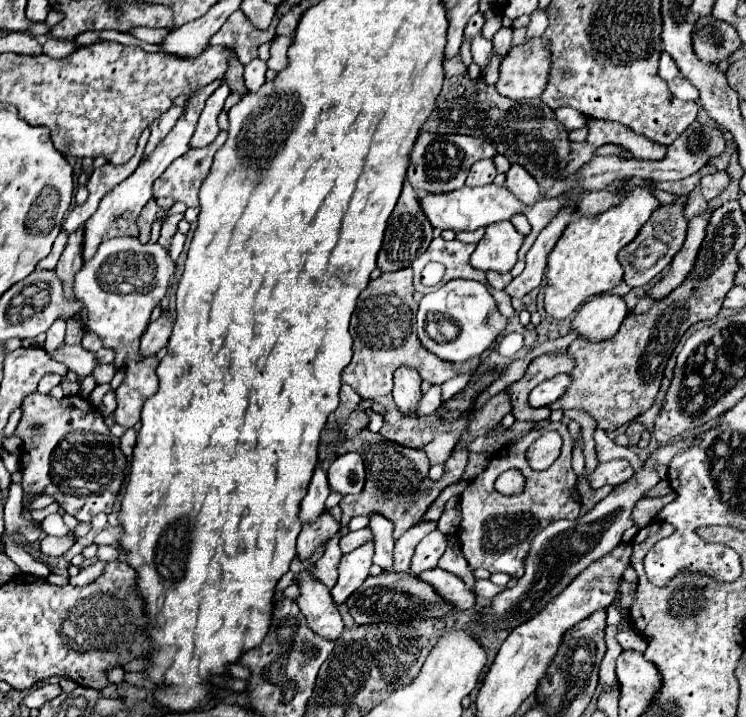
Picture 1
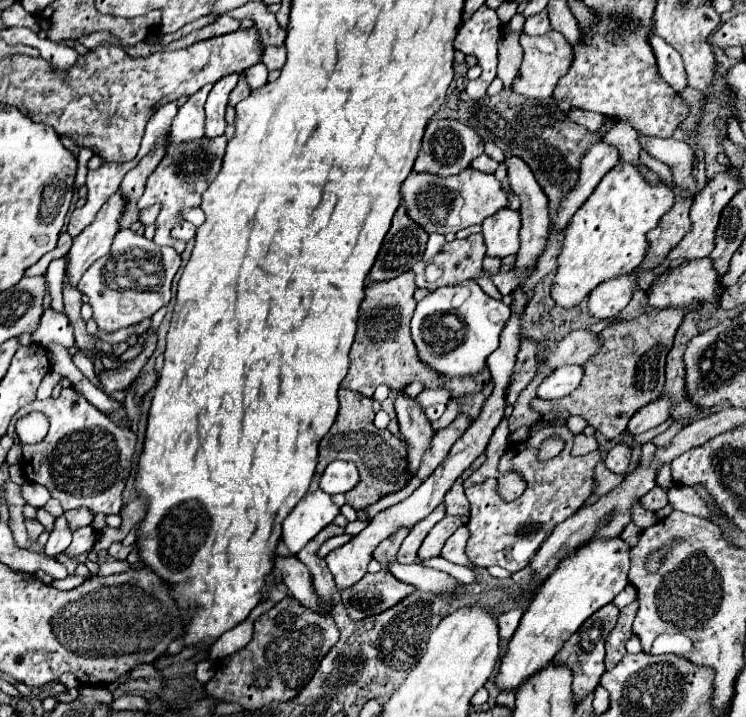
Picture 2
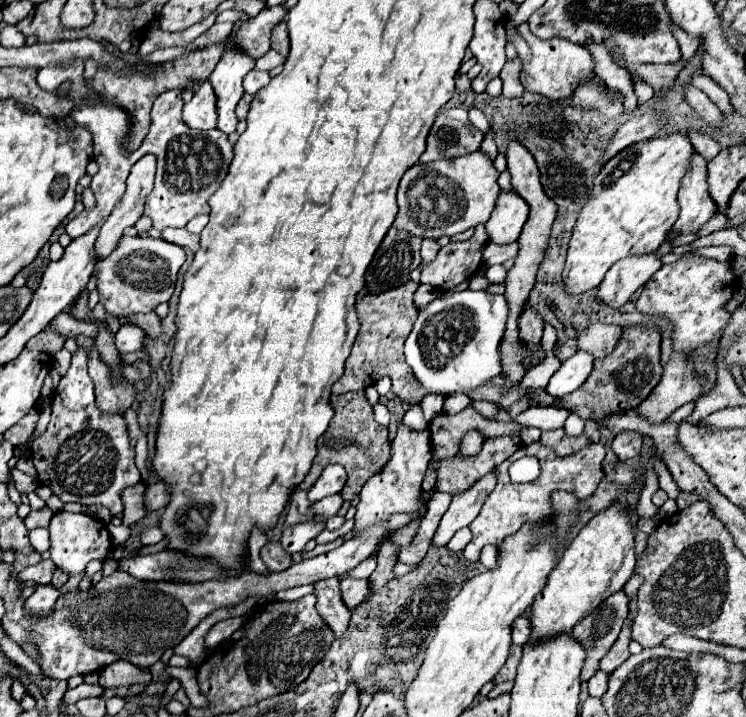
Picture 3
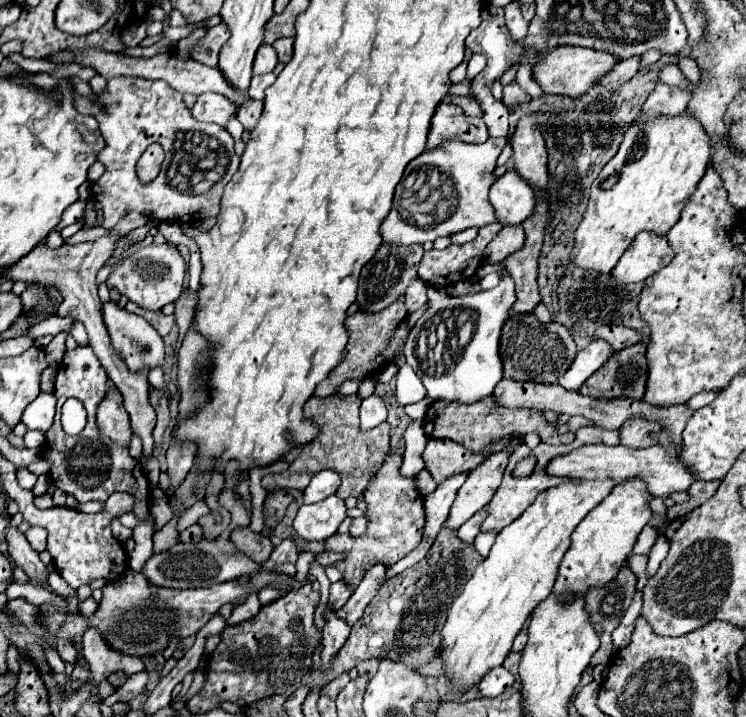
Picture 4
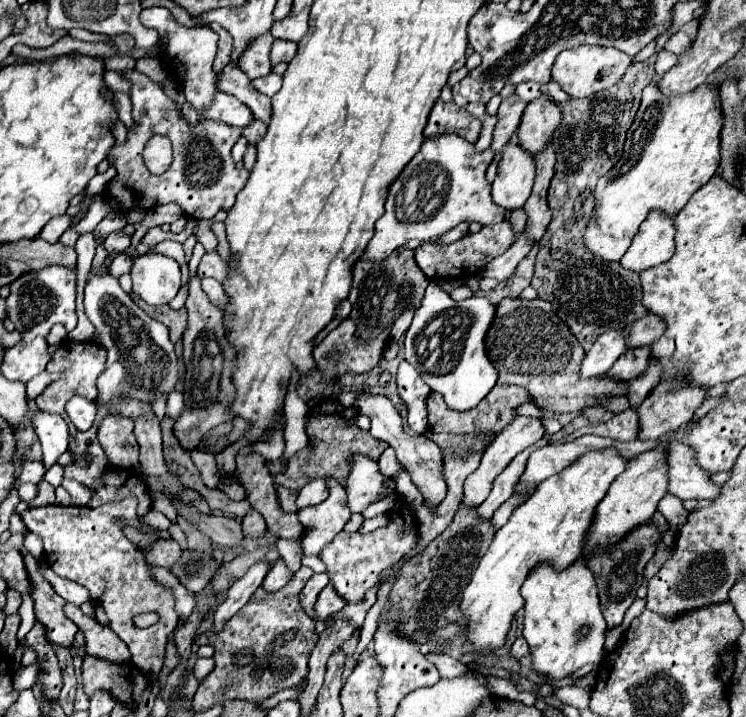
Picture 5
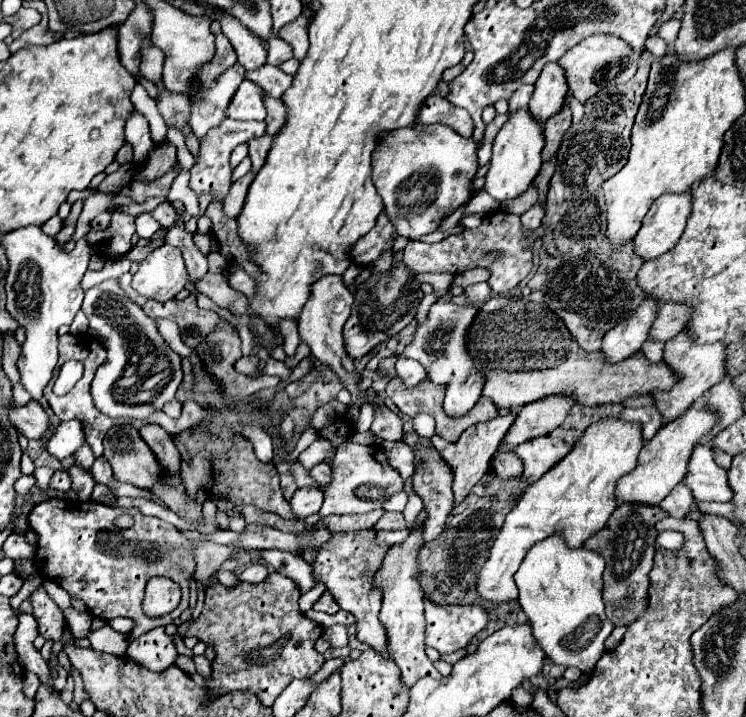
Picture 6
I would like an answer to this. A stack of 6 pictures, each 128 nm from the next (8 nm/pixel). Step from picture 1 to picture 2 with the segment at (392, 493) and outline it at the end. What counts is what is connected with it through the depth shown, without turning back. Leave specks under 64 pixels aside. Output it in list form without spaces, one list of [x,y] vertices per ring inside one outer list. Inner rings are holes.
[[[338,390],[340,410],[336,422],[328,430],[328,434],[320,440],[318,446],[318,470],[324,470],[332,460],[348,460],[354,462],[360,472],[360,484],[346,494],[346,502],[352,508],[366,508],[378,502],[382,496],[398,492],[406,482],[406,444],[400,438],[394,438],[388,430],[378,430],[374,426],[374,410],[372,398],[360,396],[352,390]],[[402,528],[402,530],[398,530],[394,536],[390,536],[388,540],[384,540],[384,542],[378,544],[374,558],[382,564],[382,570],[388,570],[388,564],[396,562],[396,552],[400,550],[400,544],[402,544],[404,538],[408,536],[408,532],[410,532],[410,530]]]

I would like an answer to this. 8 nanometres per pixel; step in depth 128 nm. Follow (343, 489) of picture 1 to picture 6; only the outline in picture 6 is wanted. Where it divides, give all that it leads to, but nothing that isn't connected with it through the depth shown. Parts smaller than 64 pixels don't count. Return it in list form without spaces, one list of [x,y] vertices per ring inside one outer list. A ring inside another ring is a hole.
[[[298,488],[290,500],[292,512],[296,518],[308,518],[312,514],[320,512],[320,504],[322,504],[322,490],[320,488]]]

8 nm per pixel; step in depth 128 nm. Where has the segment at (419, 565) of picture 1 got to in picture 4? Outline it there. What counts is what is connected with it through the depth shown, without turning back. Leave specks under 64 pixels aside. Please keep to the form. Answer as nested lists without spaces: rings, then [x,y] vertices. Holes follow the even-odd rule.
[[[512,434],[510,442],[504,446],[504,450],[490,454],[482,464],[478,464],[468,480],[464,482],[464,486],[458,490],[458,496],[452,504],[450,516],[446,520],[448,528],[460,528],[474,512],[478,512],[484,504],[488,504],[494,496],[494,492],[498,490],[504,470],[508,466],[508,458],[512,456],[512,452],[522,446],[522,436],[520,434]]]

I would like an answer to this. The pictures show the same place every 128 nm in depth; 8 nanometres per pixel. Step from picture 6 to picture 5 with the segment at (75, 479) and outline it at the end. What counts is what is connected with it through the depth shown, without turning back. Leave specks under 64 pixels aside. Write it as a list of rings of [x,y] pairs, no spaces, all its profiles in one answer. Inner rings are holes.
[[[62,480],[62,488],[66,488],[72,496],[72,504],[76,506],[86,506],[88,498],[90,498],[90,488],[84,488],[82,484],[76,484],[76,480]]]

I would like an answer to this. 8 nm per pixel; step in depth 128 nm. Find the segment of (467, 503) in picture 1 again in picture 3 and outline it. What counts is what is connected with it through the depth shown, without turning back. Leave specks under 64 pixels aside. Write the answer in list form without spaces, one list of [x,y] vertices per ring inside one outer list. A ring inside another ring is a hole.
[[[540,442],[532,444],[532,446],[520,446],[508,460],[504,460],[500,466],[498,466],[498,484],[496,488],[492,490],[492,494],[486,498],[480,514],[476,516],[476,520],[470,524],[470,530],[474,534],[474,538],[470,540],[468,548],[464,548],[464,558],[474,562],[478,560],[480,556],[480,550],[486,546],[486,544],[494,544],[494,546],[500,546],[502,540],[510,534],[514,534],[524,522],[540,522],[540,520],[546,520],[550,514],[552,514],[552,506],[550,506],[550,494],[554,490],[568,490],[568,492],[574,492],[578,498],[586,498],[586,496],[592,496],[594,490],[598,488],[600,484],[600,464],[606,456],[606,448],[602,442],[598,444],[588,444],[584,446],[582,450],[570,454],[568,458],[558,458],[550,448],[542,446]],[[524,454],[530,454],[530,456],[536,456],[540,460],[540,476],[528,484],[512,484],[508,480],[508,466],[522,458]]]

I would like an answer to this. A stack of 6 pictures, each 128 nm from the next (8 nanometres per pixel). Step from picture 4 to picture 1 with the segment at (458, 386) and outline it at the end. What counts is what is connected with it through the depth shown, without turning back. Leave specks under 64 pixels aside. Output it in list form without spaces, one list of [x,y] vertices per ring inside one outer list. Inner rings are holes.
[[[450,280],[442,288],[426,294],[420,300],[418,338],[428,352],[436,354],[440,360],[446,362],[466,362],[472,356],[480,356],[484,350],[488,350],[494,344],[498,336],[506,332],[506,326],[508,326],[508,318],[500,314],[486,286],[474,280]],[[440,320],[452,322],[458,332],[454,336],[450,334],[444,336],[442,328],[438,326]]]

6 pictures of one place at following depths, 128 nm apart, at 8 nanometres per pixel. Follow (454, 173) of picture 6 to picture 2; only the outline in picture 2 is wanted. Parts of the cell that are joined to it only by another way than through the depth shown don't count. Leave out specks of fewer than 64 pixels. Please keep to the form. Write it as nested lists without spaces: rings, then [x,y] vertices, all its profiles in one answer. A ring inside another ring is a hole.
[[[468,166],[466,172],[456,176],[436,176],[430,172],[412,172],[404,184],[400,186],[404,208],[408,208],[408,216],[416,220],[428,234],[448,234],[468,228],[472,224],[482,224],[484,218],[492,216],[500,208],[508,204],[506,192],[494,174],[476,172]]]

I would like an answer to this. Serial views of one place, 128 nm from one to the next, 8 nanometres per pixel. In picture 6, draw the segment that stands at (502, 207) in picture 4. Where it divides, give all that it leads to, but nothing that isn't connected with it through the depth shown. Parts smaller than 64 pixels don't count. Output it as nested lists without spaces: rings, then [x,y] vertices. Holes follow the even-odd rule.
[[[518,108],[514,112],[508,114],[506,124],[502,126],[502,130],[498,132],[496,140],[494,140],[494,148],[492,148],[492,160],[490,160],[490,168],[484,176],[484,190],[504,202],[510,198],[520,196],[528,184],[536,178],[540,166],[542,166],[542,148],[544,148],[544,124],[540,120],[536,120],[528,108]]]

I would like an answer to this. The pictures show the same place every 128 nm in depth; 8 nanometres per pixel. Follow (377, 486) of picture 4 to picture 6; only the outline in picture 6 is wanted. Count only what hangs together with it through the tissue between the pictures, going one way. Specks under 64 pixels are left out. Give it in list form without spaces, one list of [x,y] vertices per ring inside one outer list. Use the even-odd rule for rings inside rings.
[[[360,532],[360,534],[334,534],[328,542],[324,542],[312,562],[314,576],[328,588],[328,592],[334,596],[334,600],[340,604],[342,610],[350,612],[356,618],[356,636],[360,642],[370,644],[376,652],[388,656],[386,642],[388,634],[384,632],[384,624],[380,624],[380,592],[372,590],[372,576],[378,572],[382,558],[386,554],[388,546],[374,544],[374,534]]]

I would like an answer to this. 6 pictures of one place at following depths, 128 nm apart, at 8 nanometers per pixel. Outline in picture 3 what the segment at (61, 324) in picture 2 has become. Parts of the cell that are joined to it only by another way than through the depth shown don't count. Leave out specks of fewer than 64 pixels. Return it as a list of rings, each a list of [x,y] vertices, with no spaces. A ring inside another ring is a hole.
[[[44,328],[40,334],[36,334],[34,338],[30,338],[30,340],[28,340],[26,348],[28,348],[28,350],[40,350],[40,352],[56,354],[56,352],[62,348],[64,340],[66,340],[64,336],[60,336],[60,334],[52,332],[50,328]]]

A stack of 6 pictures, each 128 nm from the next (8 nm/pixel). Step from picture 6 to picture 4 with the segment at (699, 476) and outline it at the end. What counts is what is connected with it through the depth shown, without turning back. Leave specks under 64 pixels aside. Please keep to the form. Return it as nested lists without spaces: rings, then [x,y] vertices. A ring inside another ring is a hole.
[[[584,444],[570,454],[556,456],[546,464],[546,472],[552,476],[564,476],[564,478],[596,478],[596,480],[606,480],[614,478],[616,482],[640,476],[646,480],[648,490],[652,496],[672,496],[674,492],[688,492],[688,488],[694,484],[694,476],[690,470],[684,466],[684,462],[668,448],[662,444],[654,444],[648,448],[624,448],[622,444],[618,446],[606,446],[606,444]]]

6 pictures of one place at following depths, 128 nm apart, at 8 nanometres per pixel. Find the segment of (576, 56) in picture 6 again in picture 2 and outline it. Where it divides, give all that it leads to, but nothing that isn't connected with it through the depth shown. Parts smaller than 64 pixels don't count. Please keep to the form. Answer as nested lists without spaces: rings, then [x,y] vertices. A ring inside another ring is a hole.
[[[548,32],[542,36],[520,34],[520,44],[524,48],[524,60],[520,66],[520,74],[512,84],[512,90],[526,98],[552,98],[552,92],[558,80],[568,72],[568,64],[572,64],[572,44],[560,32]]]

